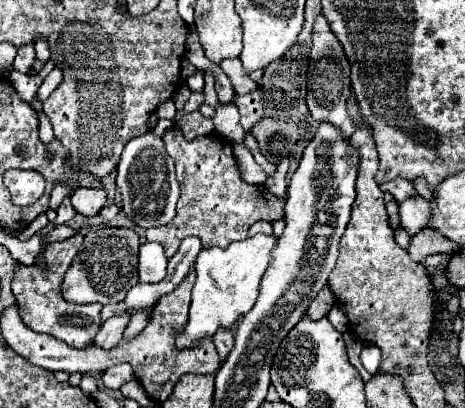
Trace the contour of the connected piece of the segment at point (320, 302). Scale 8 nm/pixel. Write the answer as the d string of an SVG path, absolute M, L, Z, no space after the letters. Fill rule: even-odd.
M325 286L325 288L323 288L323 292L319 292L319 294L317 294L317 298L311 302L311 306L309 306L307 314L309 314L311 318L323 318L323 316L331 310L331 306L333 306L333 304L335 304L335 298L333 298L333 294L331 294L329 286Z

